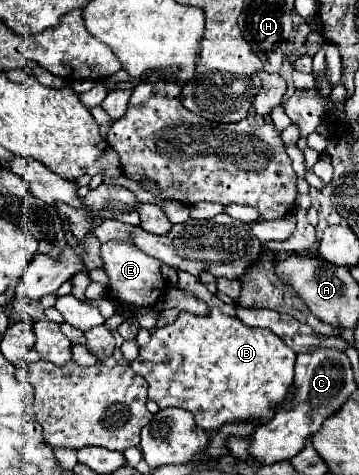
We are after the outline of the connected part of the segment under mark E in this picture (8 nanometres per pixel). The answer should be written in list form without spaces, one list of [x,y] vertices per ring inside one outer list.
[[[106,242],[102,244],[102,252],[100,252],[104,266],[106,266],[106,274],[110,278],[110,292],[118,298],[118,302],[122,306],[152,306],[160,294],[166,290],[166,282],[160,274],[162,262],[158,262],[156,258],[150,258],[148,254],[144,254],[142,250],[138,250],[134,244],[130,242]]]

